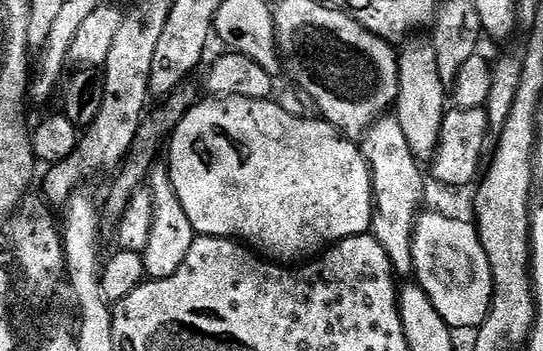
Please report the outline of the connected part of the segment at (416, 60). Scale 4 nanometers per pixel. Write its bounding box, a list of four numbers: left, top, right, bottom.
[394,39,446,154]

